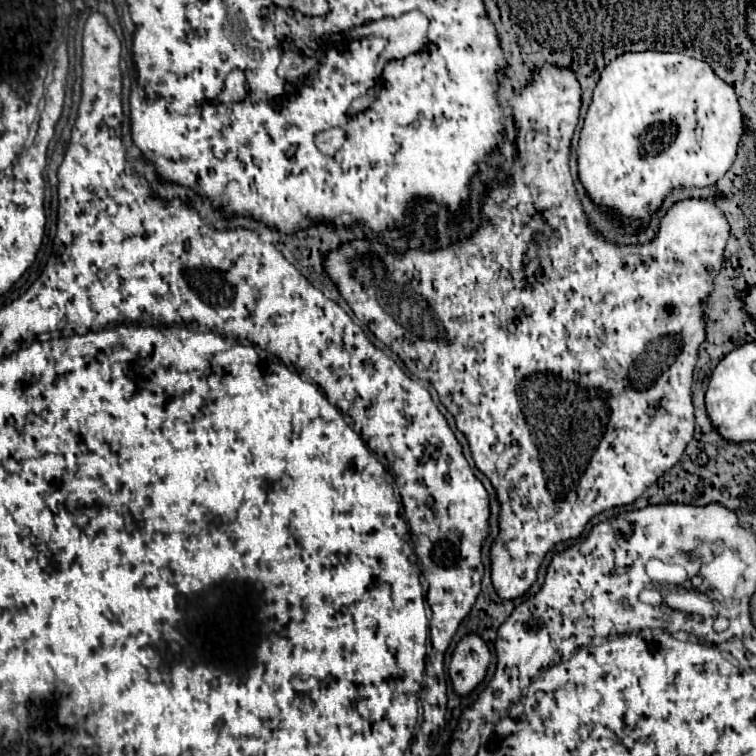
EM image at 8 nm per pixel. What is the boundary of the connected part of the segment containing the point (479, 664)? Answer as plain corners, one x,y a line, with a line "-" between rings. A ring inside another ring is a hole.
476,634
464,636
454,648
450,662
450,680
454,684
454,690
458,694
472,692
486,676
488,662
490,650
486,642

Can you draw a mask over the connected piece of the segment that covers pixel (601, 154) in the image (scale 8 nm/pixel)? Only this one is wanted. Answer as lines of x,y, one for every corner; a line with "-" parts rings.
644,50
644,52
626,52
622,56
618,56
616,60
612,60
604,70
602,70
602,78
598,82
598,86
594,88
594,96
592,96
592,104
588,108
588,114
584,118
584,126
580,132
580,144
578,144
578,176
580,182
584,184
584,188
588,190
590,198
600,204
604,210
614,210
616,218
626,220
626,222
642,222
646,220
652,212
656,212
662,204
662,198
668,194
668,190
680,188
680,186
712,186
716,184
716,180
720,180
730,166
736,160
738,154
738,146
742,136
746,134
746,120
744,120
744,112
740,106
740,96
734,90
734,86
730,86
726,80
722,80
708,62
704,60
696,60
690,58
686,54
678,54
678,52
654,52
654,50

